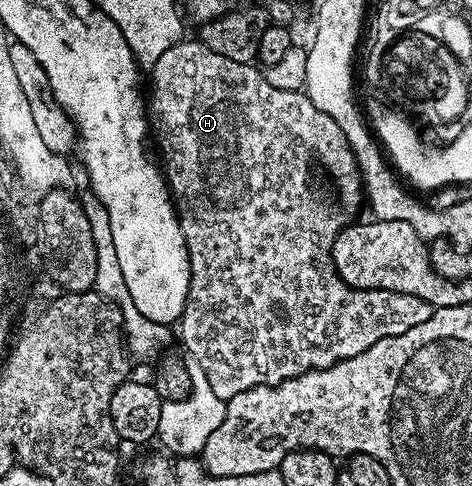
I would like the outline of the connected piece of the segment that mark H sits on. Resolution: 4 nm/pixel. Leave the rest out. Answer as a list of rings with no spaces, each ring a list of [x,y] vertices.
[[[189,37],[183,38],[181,42],[165,50],[154,67],[149,68],[148,75],[151,83],[150,91],[148,87],[148,127],[152,132],[153,142],[155,139],[159,149],[162,150],[160,163],[164,168],[166,185],[170,188],[170,198],[178,213],[180,229],[190,258],[188,297],[180,320],[182,343],[186,346],[185,354],[199,362],[204,369],[211,396],[228,400],[236,397],[236,393],[244,393],[253,387],[260,385],[275,387],[285,379],[331,367],[334,363],[344,361],[348,357],[356,357],[356,353],[364,353],[364,349],[376,345],[376,341],[400,333],[408,333],[408,329],[416,329],[416,325],[424,325],[424,321],[432,317],[434,306],[420,297],[380,289],[361,291],[347,285],[336,273],[334,263],[330,260],[330,250],[334,238],[344,226],[344,220],[340,212],[333,211],[328,204],[321,203],[314,196],[314,191],[310,188],[310,162],[313,159],[322,162],[323,169],[334,178],[334,183],[338,186],[338,195],[342,198],[343,205],[350,211],[356,210],[361,203],[363,206],[364,180],[360,174],[358,161],[354,157],[354,151],[350,148],[350,142],[344,137],[340,125],[336,125],[336,121],[328,117],[328,113],[316,109],[316,105],[312,105],[312,101],[306,94],[302,91],[275,89],[272,85],[268,85],[265,74],[254,63],[232,61],[208,49],[208,45],[204,45],[197,38],[189,39]]]

